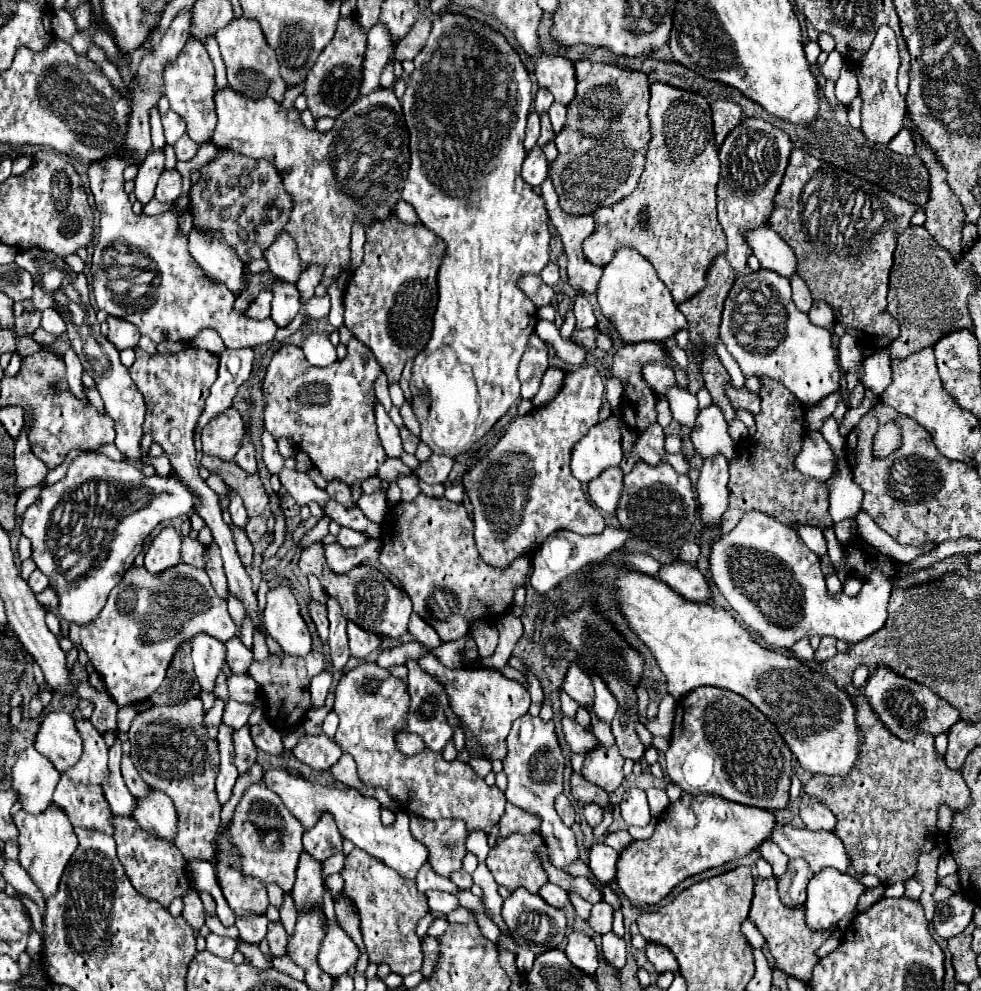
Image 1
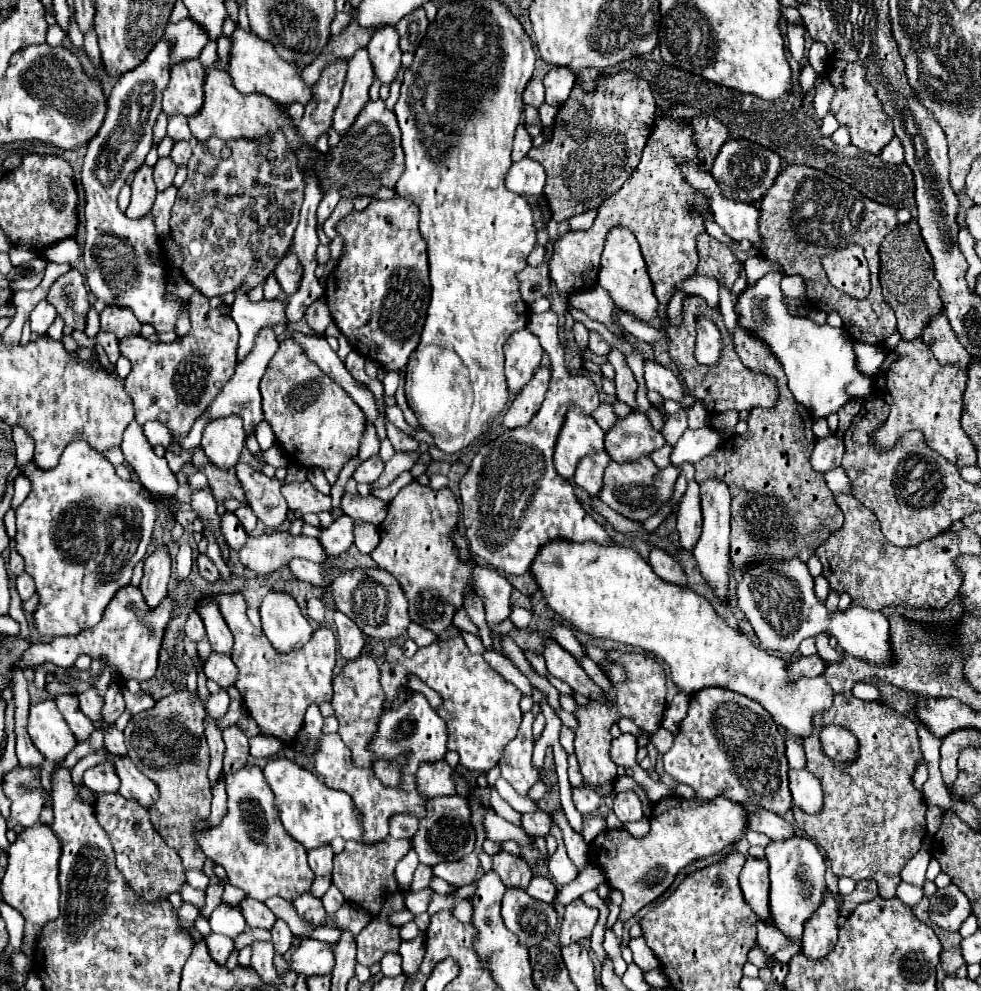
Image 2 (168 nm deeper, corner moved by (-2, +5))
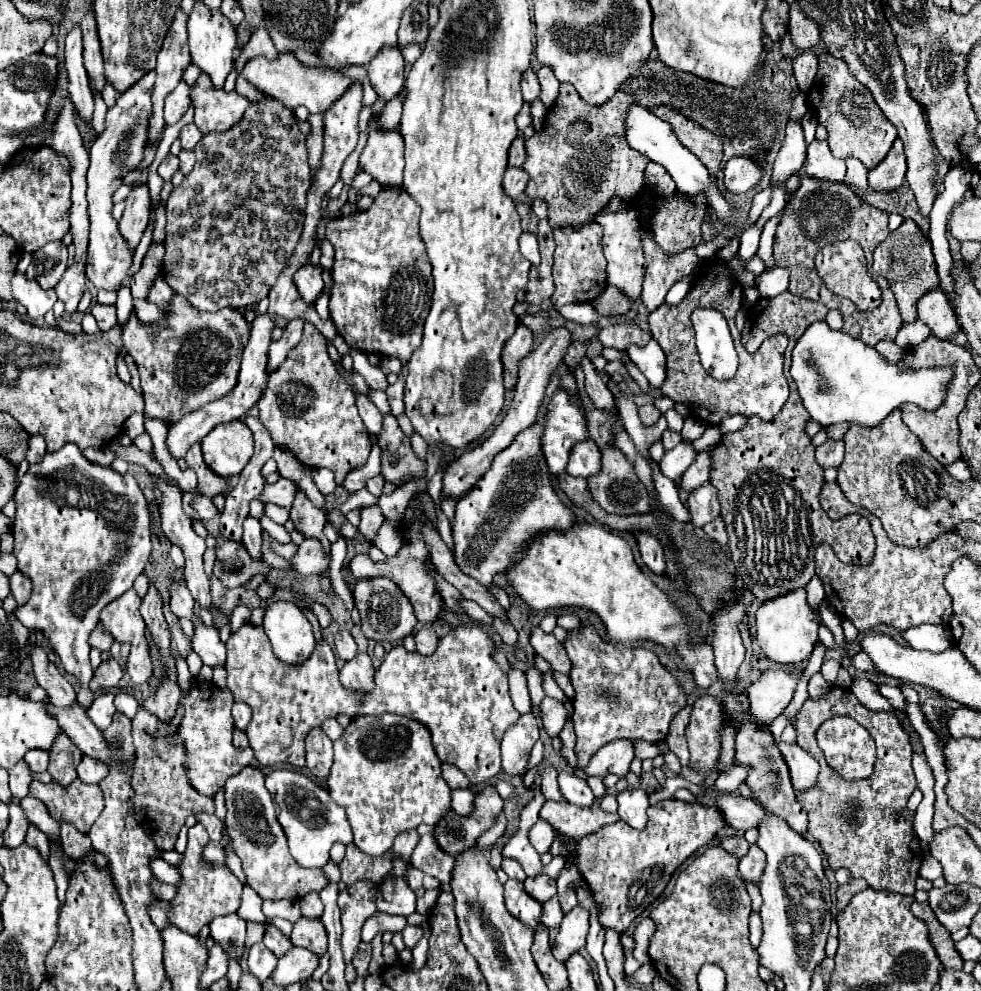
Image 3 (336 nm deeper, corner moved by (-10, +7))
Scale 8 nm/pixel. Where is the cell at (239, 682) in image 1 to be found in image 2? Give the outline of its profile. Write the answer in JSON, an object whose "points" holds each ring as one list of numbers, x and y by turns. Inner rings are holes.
{"points":[[212,652,212,656,204,662,204,674,208,680,214,680,222,690,226,690,226,688,234,686,236,676,238,676,238,668,230,660,230,656]]}

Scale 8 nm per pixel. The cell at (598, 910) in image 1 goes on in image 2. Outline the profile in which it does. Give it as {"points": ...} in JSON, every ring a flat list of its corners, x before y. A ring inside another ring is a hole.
{"points":[[574,900,566,906,564,920,560,926,560,946,590,938,594,924,598,922,598,910,588,908,582,900]]}

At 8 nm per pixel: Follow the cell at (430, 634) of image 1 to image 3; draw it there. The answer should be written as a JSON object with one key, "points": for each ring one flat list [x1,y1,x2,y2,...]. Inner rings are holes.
{"points":[[424,626,422,630,418,630,414,640,416,640,416,652,418,654,422,654,422,656,434,654,434,648,438,644,438,636,436,636,436,632,430,626]]}

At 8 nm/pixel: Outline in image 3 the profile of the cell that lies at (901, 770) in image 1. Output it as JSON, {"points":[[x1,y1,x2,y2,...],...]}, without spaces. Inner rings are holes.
{"points":[[832,686,830,692,818,700,804,700,796,714,796,742,820,764,820,774,814,788,798,792,798,802,808,812,808,834,820,844,832,870,846,868,852,878,864,878,874,890,888,890,896,894,914,894,916,878,922,864,920,840,914,834,912,820,898,818,906,812,906,802,916,788,912,770,912,750,908,734,890,712,874,712,858,702,850,688],[832,716,850,716,864,726,878,746,878,760,870,778,858,782,842,780,824,760,816,744,816,730,820,720]]}

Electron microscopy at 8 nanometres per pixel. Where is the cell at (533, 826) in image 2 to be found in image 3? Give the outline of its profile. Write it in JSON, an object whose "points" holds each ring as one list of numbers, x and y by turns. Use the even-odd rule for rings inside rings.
{"points":[[546,800,540,810,540,818,550,822,554,830,570,842,576,842,606,824,618,822,618,814,604,812,598,802,594,802,590,808,578,808,568,802]]}

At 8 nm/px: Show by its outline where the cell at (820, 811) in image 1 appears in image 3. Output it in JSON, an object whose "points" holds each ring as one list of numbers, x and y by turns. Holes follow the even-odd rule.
{"points":[[780,742,778,748,782,750,782,758,788,764,790,780,792,780,794,790,796,792,804,792,804,790,812,788,816,778,818,778,818,772,820,772,818,762,808,752,804,752,798,744]]}

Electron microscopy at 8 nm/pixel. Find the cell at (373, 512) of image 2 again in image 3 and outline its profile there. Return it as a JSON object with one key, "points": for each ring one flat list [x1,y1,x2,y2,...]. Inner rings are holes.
{"points":[[366,506,366,508,362,508,362,522,360,522,358,530,360,530,360,534,364,536,366,542,372,544,372,540,376,538,378,528,380,528,382,522,384,522,384,516,380,514,378,506]]}

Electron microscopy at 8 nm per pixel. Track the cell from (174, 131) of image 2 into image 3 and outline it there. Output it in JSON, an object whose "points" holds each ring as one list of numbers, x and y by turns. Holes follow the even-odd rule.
{"points":[[194,124,184,126,184,130,180,132,180,140,182,140,182,148,184,150,194,150,194,146,198,144,200,138,202,138,202,132]]}

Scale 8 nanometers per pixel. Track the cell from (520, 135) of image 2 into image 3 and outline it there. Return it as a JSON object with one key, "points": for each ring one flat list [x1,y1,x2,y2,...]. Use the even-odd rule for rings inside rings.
{"points":[[516,138,508,150,508,166,520,166,526,158,524,150,524,138]]}

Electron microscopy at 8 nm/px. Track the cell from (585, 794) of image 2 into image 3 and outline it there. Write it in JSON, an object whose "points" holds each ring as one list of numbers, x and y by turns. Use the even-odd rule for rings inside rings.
{"points":[[558,772,558,786,560,786,560,794,570,804,586,808,596,800,586,780,572,772]]}

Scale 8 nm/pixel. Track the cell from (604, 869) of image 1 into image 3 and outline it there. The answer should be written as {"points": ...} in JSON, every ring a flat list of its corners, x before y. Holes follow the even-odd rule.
{"points":[[552,898,552,900,542,904,540,924,544,924,546,928,554,928,554,926,558,926,562,922,562,918,564,918,564,914,562,914,562,910,558,906,558,898]]}

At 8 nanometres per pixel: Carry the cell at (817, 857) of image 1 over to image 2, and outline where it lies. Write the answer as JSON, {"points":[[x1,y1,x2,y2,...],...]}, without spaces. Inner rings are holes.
{"points":[[762,808,750,812,748,830,766,834,766,836,770,836,772,840,786,840,786,838,790,838,790,836,796,836,796,830,794,830,794,826,792,826,788,820,784,820,782,816,774,814,774,812,762,810]]}

